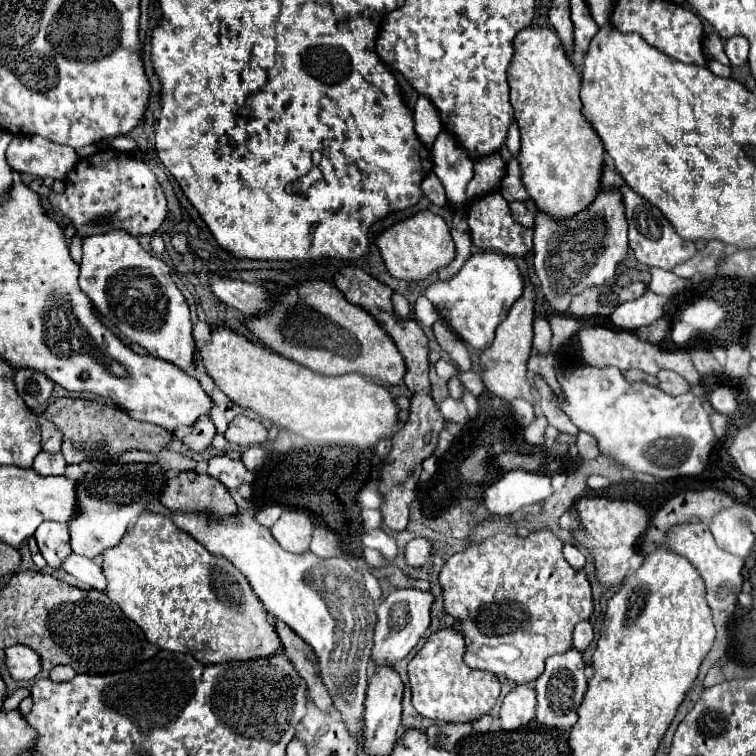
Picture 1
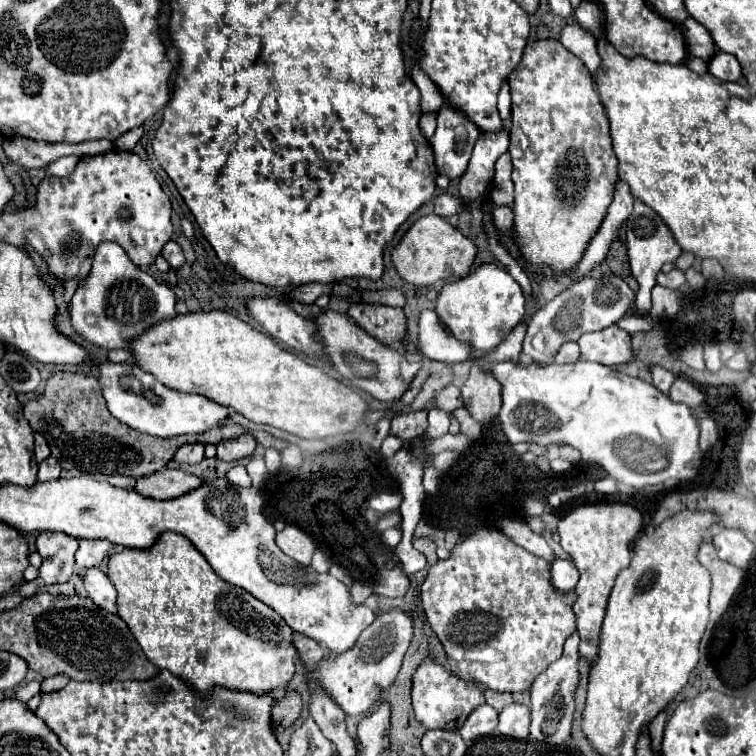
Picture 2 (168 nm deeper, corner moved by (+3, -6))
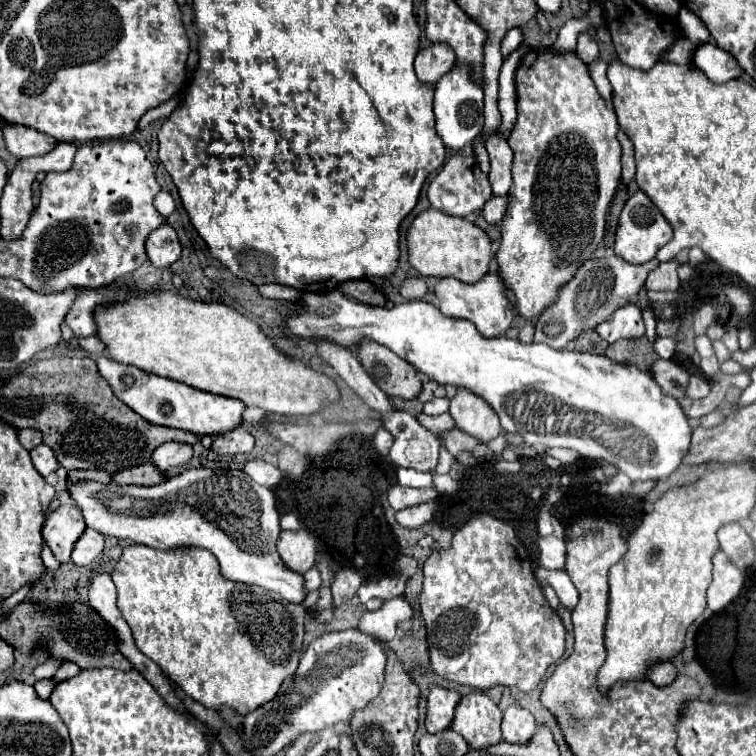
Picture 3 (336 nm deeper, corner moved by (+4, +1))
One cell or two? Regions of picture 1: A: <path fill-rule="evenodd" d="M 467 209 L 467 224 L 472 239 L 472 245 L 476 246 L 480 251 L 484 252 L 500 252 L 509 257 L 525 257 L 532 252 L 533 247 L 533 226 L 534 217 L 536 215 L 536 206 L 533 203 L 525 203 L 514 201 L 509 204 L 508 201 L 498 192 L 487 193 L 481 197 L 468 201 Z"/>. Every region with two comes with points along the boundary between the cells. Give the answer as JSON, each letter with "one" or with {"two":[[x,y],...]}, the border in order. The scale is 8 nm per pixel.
{"A":{"two":[[510,204],[510,214],[513,218],[524,226],[531,228]]}}

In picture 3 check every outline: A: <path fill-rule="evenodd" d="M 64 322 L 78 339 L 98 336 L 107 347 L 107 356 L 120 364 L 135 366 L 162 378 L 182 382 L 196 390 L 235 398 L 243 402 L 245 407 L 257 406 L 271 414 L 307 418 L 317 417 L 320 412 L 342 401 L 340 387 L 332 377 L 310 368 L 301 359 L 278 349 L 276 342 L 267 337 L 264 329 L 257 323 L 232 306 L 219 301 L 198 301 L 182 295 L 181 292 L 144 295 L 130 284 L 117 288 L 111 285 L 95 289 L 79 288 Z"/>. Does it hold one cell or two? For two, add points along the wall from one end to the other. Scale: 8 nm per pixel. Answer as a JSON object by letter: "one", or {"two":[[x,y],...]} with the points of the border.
{"A":{"two":[[140,294],[131,296],[121,304],[100,306],[94,312],[94,322],[98,335]]}}

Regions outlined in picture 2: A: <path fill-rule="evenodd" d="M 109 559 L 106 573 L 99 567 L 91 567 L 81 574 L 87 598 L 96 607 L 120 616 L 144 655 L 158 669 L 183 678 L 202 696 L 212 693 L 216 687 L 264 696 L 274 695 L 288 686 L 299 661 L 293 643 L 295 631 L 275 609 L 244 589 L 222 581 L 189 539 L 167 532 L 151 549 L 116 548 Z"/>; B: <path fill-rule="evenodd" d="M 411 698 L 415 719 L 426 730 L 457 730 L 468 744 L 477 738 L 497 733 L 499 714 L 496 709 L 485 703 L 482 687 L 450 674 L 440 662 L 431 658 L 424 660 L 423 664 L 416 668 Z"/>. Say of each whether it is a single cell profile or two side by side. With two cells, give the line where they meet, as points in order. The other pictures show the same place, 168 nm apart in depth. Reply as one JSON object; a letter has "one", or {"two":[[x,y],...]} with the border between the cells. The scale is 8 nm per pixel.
{"A":{"two":[[107,573],[107,577],[116,592],[117,614]]},"B":{"two":[[484,703],[480,704],[457,730]]}}

